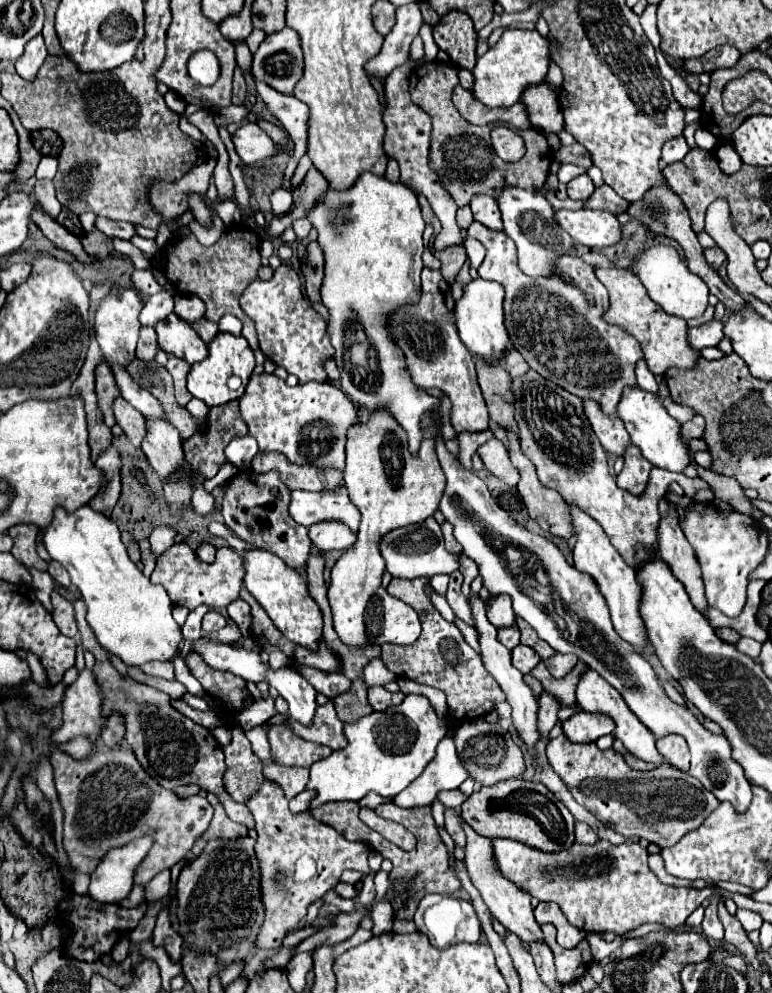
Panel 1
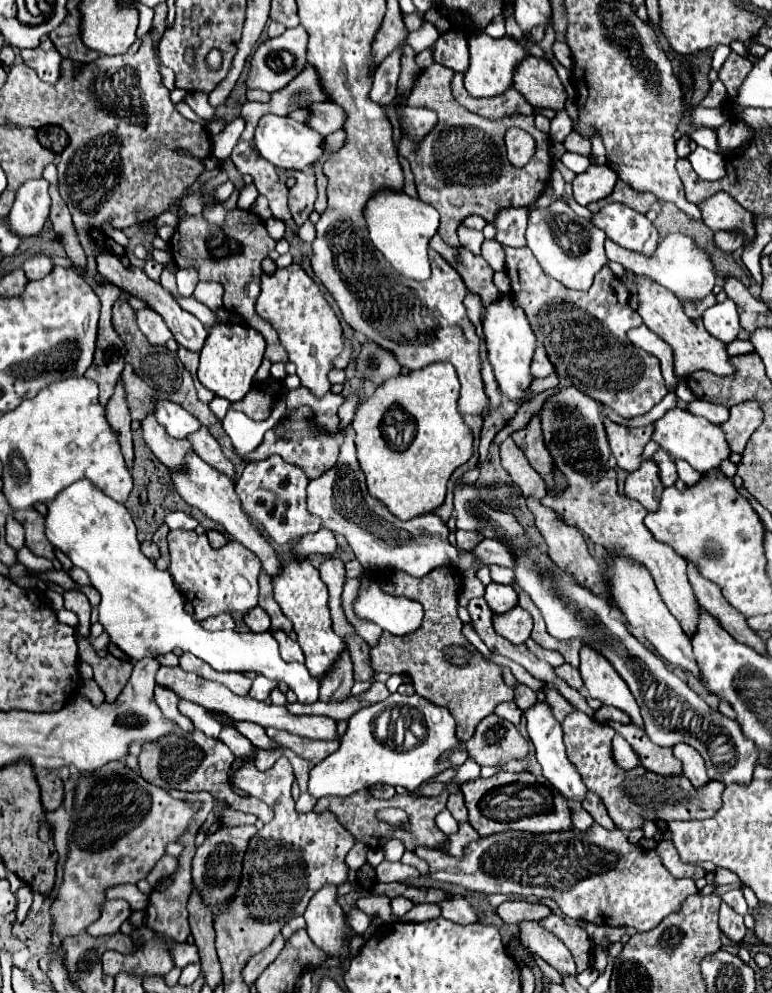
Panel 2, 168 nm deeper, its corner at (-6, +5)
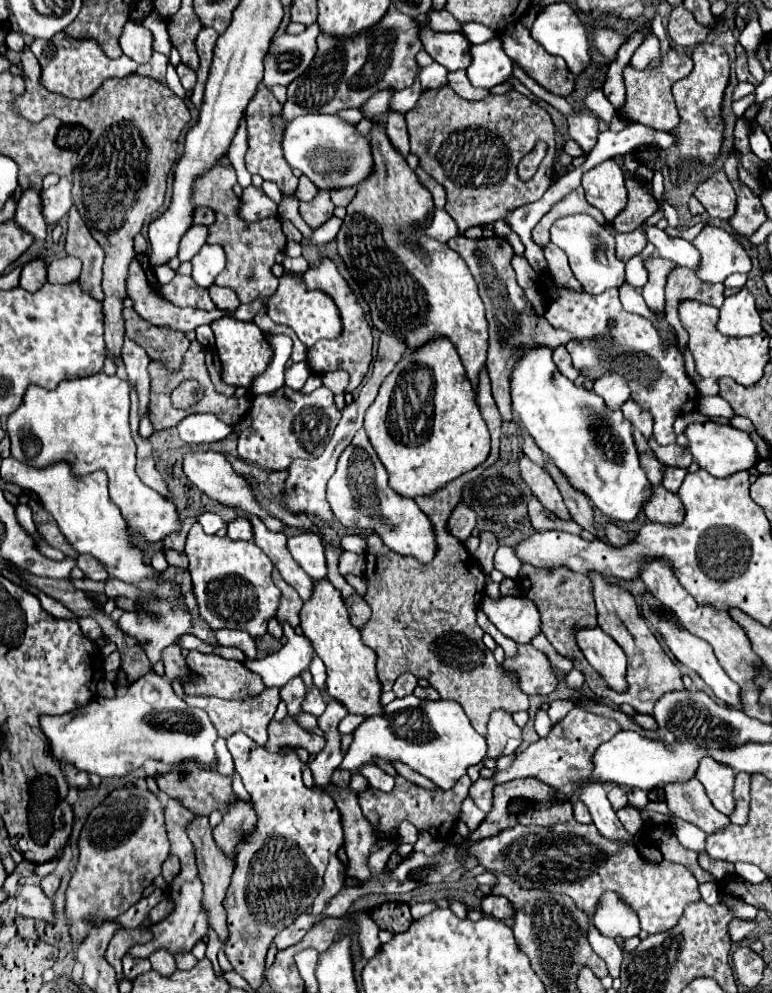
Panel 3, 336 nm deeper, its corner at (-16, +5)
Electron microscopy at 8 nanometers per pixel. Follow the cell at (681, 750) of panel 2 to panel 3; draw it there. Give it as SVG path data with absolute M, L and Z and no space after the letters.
M706 757L700 763L700 769L696 771L696 777L706 789L706 795L710 797L712 805L730 815L734 809L734 797L732 797L732 785L734 785L734 771L728 769L728 765L720 765L718 761L712 761L712 757Z

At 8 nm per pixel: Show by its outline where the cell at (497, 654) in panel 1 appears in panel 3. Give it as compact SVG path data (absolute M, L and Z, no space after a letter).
M584 785L584 789L580 789L580 799L590 815L594 825L598 827L598 831L608 837L608 839L616 839L616 841L630 841L632 837L626 833L624 825L618 821L608 797L606 797L606 789L602 785Z

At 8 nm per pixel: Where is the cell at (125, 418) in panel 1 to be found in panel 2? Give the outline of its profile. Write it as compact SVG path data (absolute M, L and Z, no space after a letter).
M146 417L142 421L142 431L144 431L144 441L152 449L152 453L172 471L180 471L186 467L186 453L192 451L192 443L188 439L174 439L166 433L162 425L158 425L156 417Z

